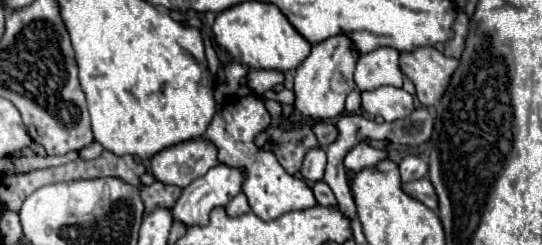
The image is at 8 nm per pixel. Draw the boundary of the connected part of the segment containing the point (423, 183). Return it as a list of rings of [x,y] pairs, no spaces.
[[[418,179],[418,181],[404,183],[404,191],[410,193],[414,199],[422,201],[426,207],[438,211],[438,197],[436,197],[436,191],[434,191],[434,187],[428,179]]]

